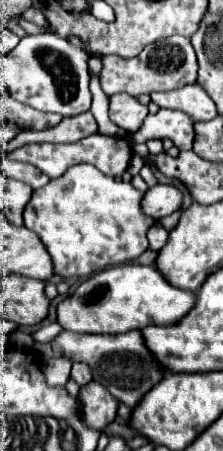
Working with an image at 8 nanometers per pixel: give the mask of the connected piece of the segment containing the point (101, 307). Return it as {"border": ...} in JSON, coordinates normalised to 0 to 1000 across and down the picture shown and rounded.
{"border":[[[686,588],[489,592],[372,623],[256,676],[256,716],[336,738],[525,743],[659,721],[776,721],[865,681],[874,654],[767,636]]]}

